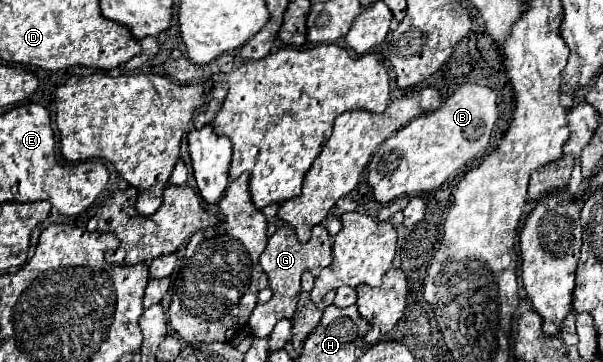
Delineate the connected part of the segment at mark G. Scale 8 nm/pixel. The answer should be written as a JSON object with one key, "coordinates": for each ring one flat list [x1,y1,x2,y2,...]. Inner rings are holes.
{"coordinates":[[282,224,270,238,268,238,268,246,260,256,260,266,262,270,268,274,270,280,270,290,272,290,272,298,270,302,256,306,248,324,254,330,256,338,266,338,270,336,274,324,282,318,292,318,296,312,296,304,298,304,298,294,300,294,300,278,306,270,320,270,330,266,332,262,332,236,328,234,324,224,314,226,312,230,312,238,308,242,298,242,294,228]]}

